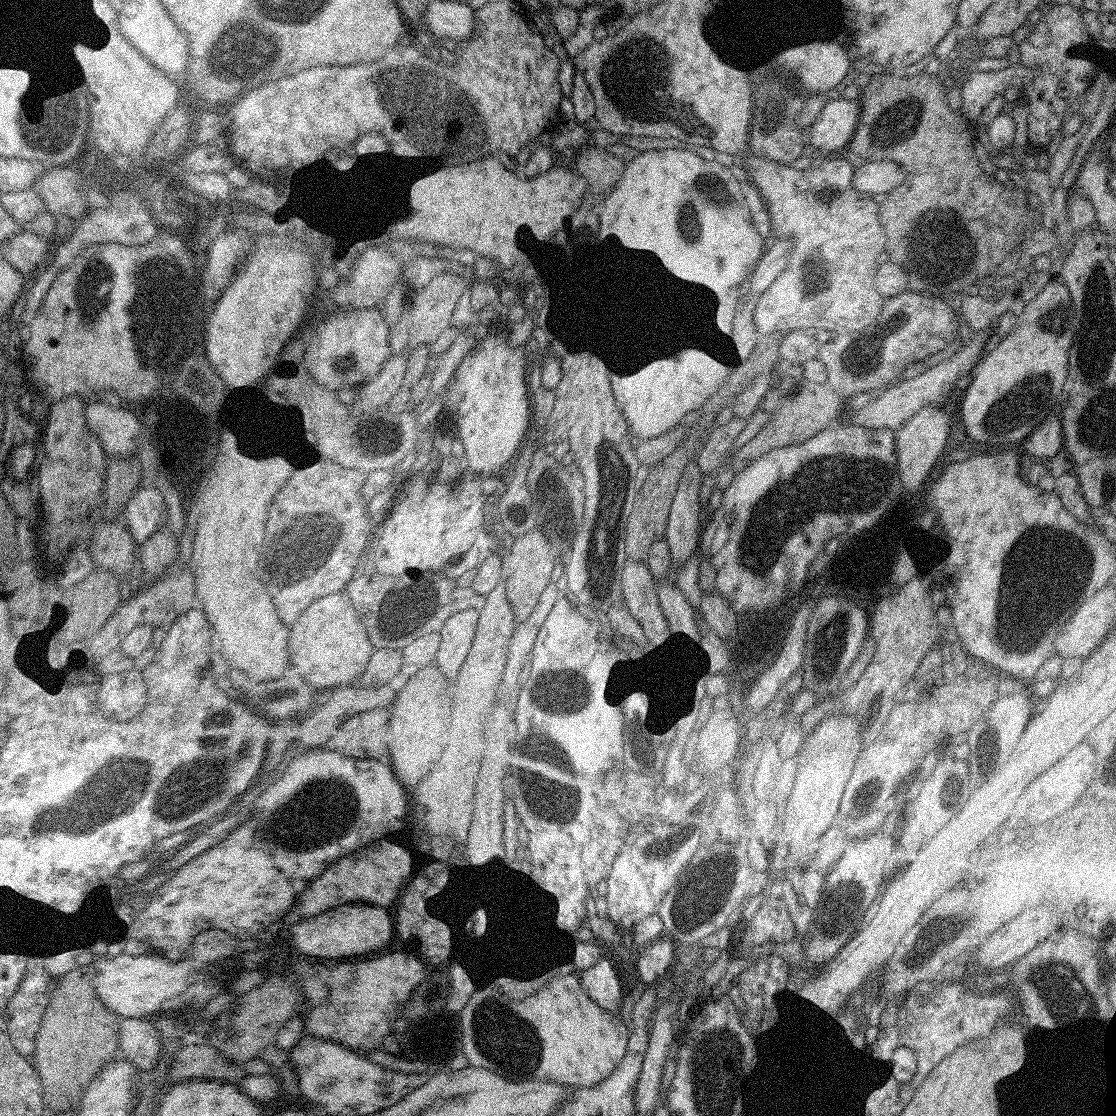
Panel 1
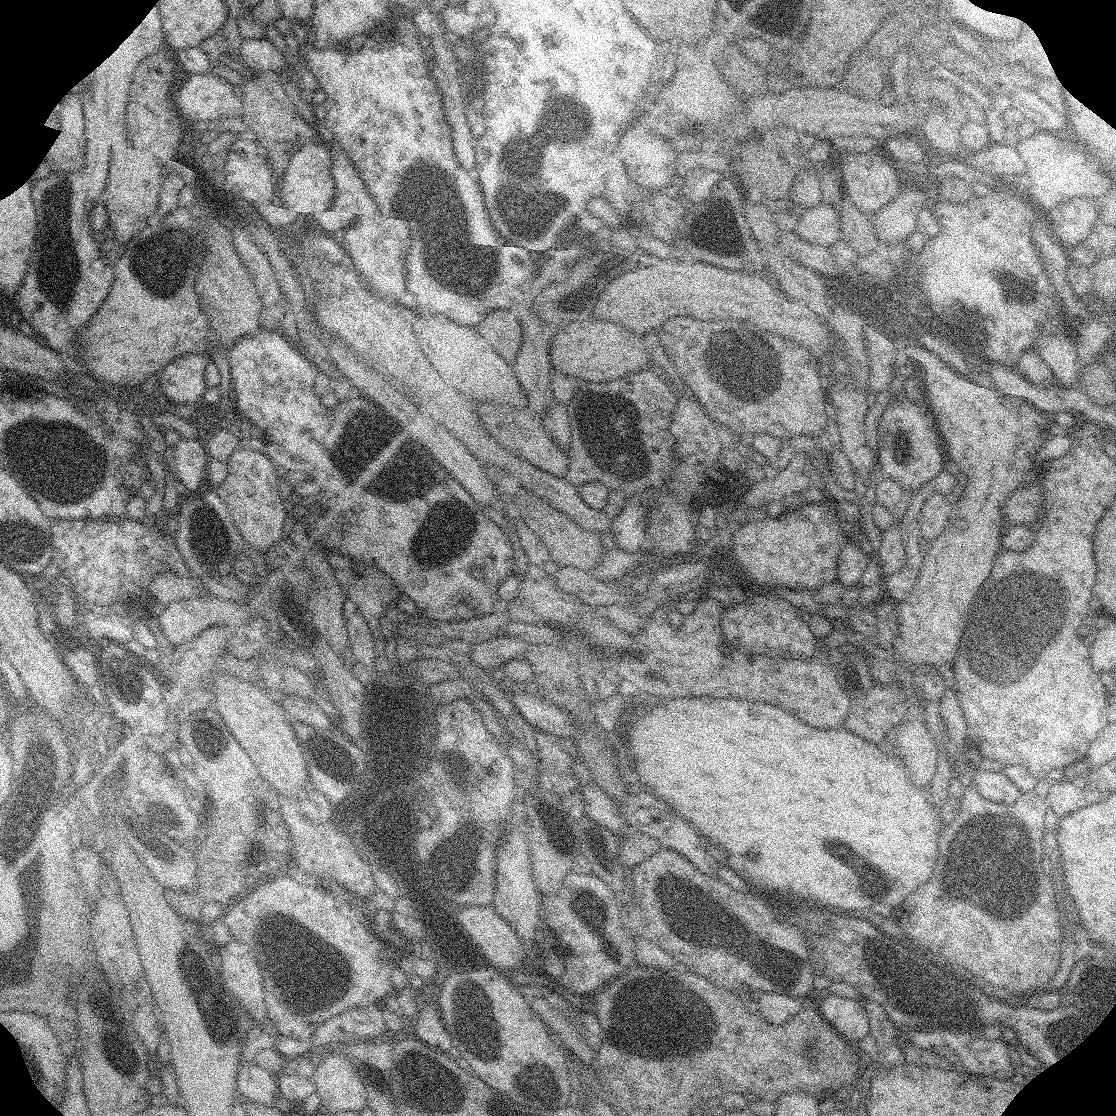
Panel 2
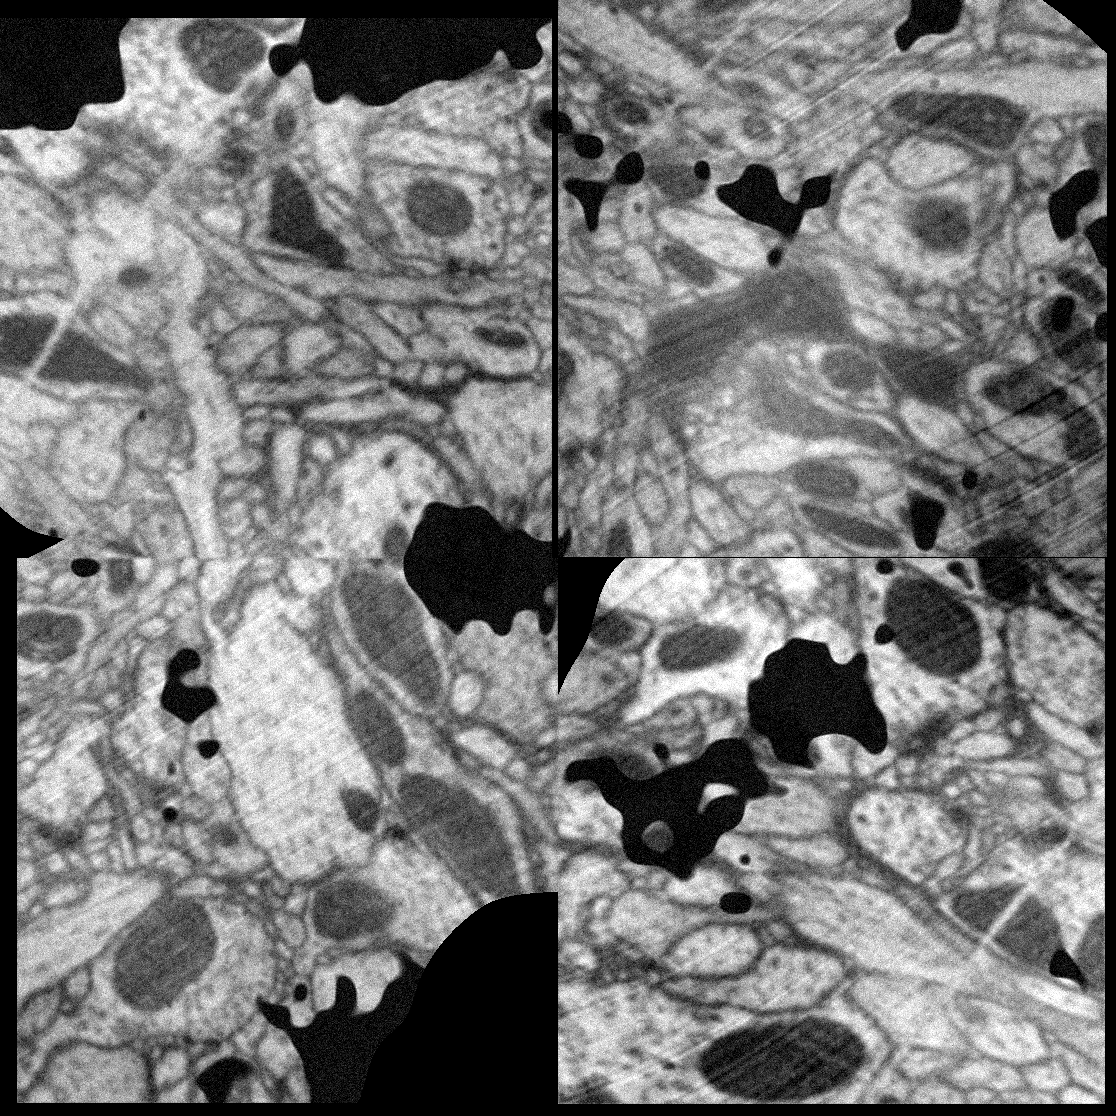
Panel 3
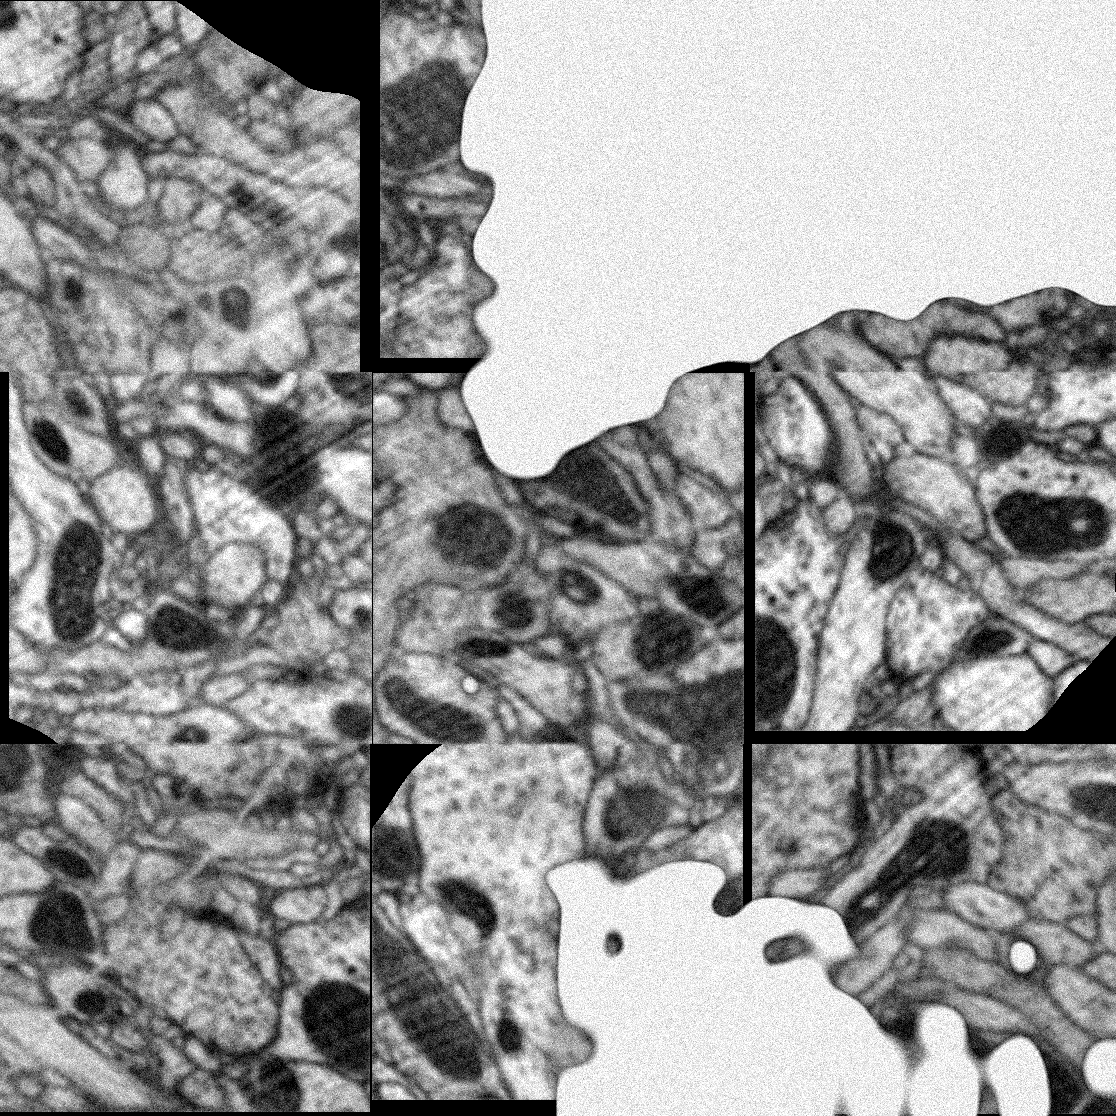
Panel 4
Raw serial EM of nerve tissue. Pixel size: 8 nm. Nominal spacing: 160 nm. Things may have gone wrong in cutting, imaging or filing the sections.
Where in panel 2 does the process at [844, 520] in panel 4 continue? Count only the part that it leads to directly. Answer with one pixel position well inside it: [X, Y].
[182, 380]

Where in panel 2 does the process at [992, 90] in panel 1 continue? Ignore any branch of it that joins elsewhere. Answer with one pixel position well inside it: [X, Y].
[800, 1111]

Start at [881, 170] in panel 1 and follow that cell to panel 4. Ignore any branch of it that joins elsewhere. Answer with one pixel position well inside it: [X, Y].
[457, 408]

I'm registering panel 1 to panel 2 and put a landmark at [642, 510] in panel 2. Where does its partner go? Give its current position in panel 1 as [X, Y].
[482, 543]

